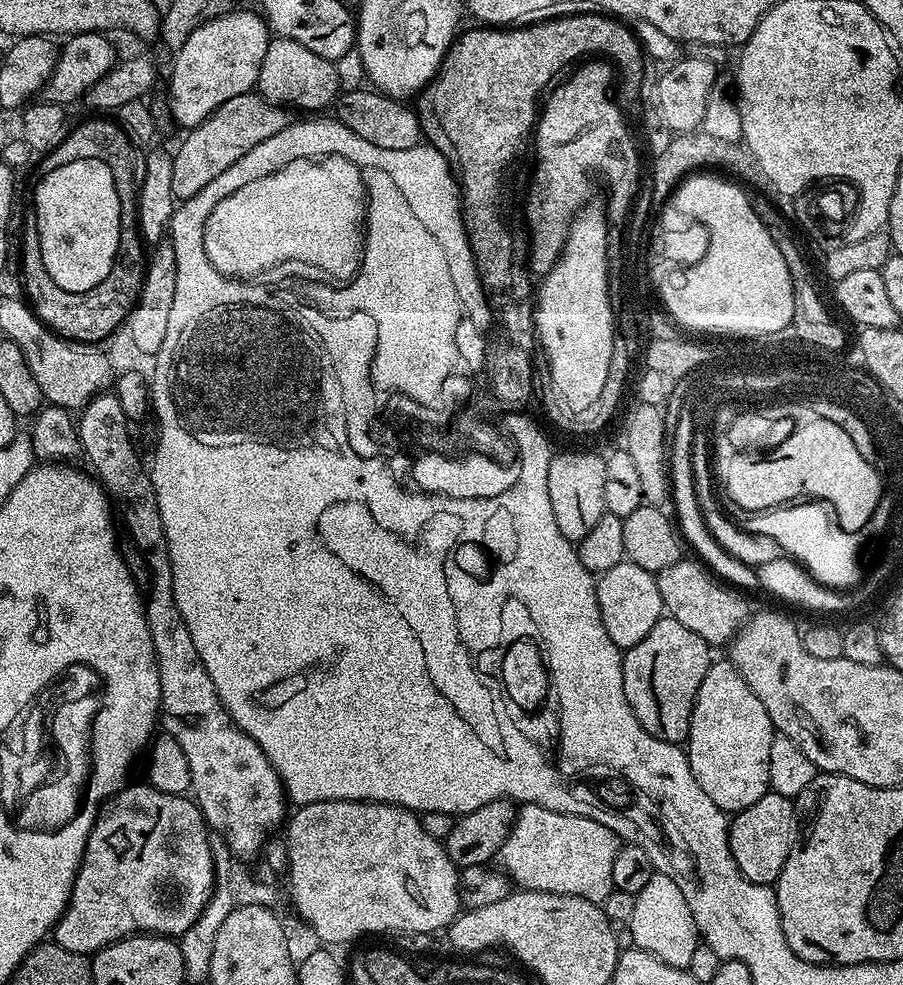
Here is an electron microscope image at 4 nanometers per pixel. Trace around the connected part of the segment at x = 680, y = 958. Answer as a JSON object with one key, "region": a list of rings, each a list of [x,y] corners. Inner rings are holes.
{"region":[[[653,871],[650,882],[635,893],[632,904],[632,917],[628,928],[632,931],[631,943],[637,948],[654,954],[662,962],[675,968],[687,968],[694,950],[702,943],[700,931],[696,929],[694,914],[686,902],[686,894],[678,890],[678,882],[666,874]]]}

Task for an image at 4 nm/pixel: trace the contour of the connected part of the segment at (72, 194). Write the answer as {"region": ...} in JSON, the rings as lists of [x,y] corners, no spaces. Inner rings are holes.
{"region":[[[87,154],[77,155],[57,168],[52,168],[36,184],[36,224],[42,242],[42,258],[46,261],[50,278],[67,292],[94,290],[116,265],[116,251],[120,245],[120,203],[110,166]]]}

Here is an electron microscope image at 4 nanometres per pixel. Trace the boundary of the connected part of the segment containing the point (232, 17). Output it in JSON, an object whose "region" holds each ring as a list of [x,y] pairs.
{"region":[[[226,10],[192,31],[190,38],[175,49],[176,61],[172,64],[172,77],[168,80],[170,108],[181,129],[197,128],[207,116],[218,110],[218,106],[222,106],[222,102],[230,102],[230,98],[238,98],[238,94],[255,89],[269,39],[268,21],[259,11]]]}

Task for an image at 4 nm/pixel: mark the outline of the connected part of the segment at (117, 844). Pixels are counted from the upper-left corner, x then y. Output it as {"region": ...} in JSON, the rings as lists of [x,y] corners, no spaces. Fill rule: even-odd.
{"region":[[[147,782],[131,784],[121,788],[97,812],[68,905],[54,929],[55,943],[71,952],[95,954],[107,944],[137,934],[179,938],[198,922],[215,887],[210,829],[195,799],[166,794]]]}

